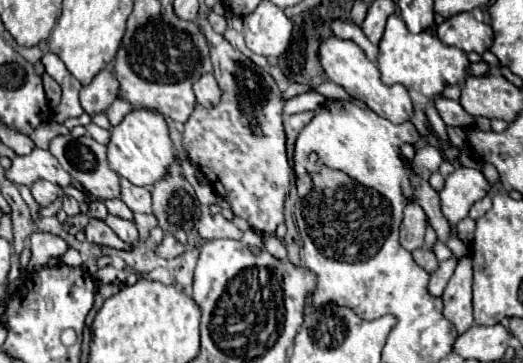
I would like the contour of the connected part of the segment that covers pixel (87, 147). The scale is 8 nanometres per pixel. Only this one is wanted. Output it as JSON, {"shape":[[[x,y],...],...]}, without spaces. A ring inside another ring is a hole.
{"shape":[[[56,136],[50,142],[50,152],[52,156],[60,162],[60,166],[82,184],[82,188],[92,194],[98,200],[108,200],[108,198],[118,198],[120,194],[120,176],[108,166],[108,158],[106,158],[106,146],[98,144],[92,136]]]}

